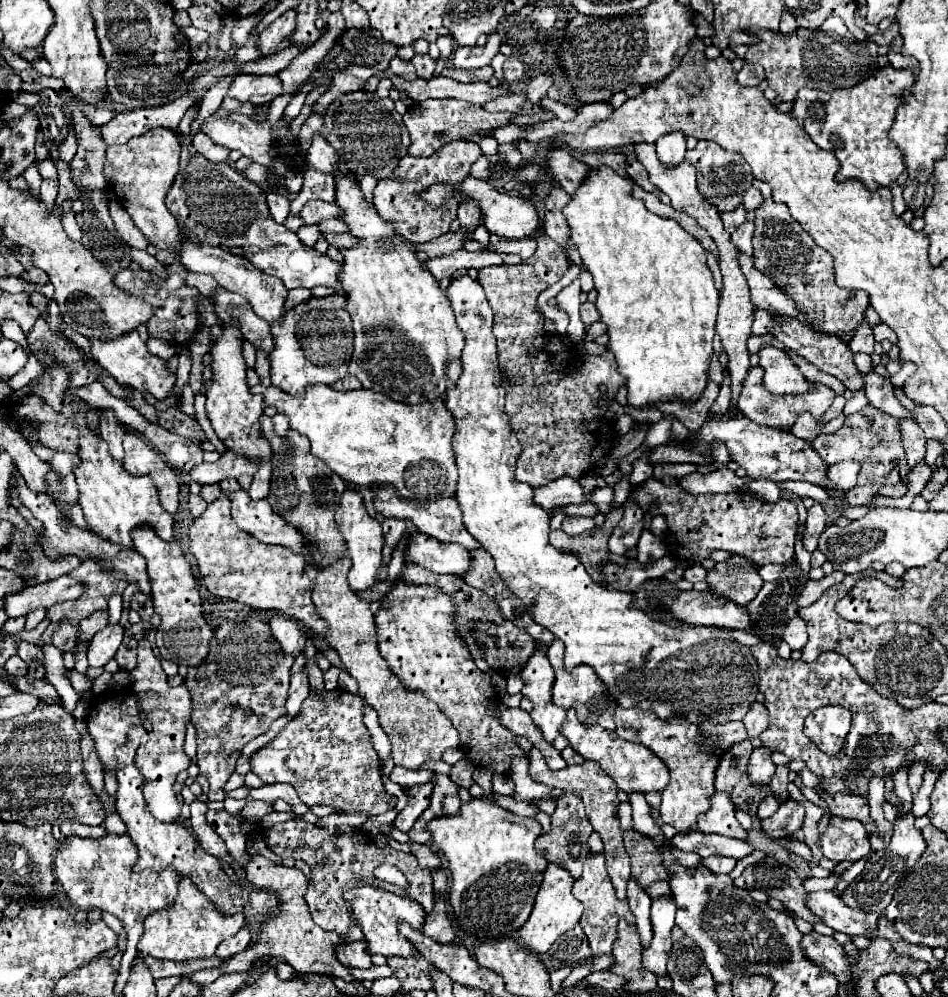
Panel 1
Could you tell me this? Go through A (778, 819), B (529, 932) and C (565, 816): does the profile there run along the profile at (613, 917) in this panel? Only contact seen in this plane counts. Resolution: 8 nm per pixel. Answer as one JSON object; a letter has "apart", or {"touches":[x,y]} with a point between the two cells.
{"A":"apart","B":{"touches":[577,900]},"C":{"touches":[582,869]}}

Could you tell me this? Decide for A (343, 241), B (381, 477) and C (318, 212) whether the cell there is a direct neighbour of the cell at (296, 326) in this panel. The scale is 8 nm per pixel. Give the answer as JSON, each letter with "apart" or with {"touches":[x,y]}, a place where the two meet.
{"A":"apart","B":{"touches":[302,390]},"C":"apart"}

